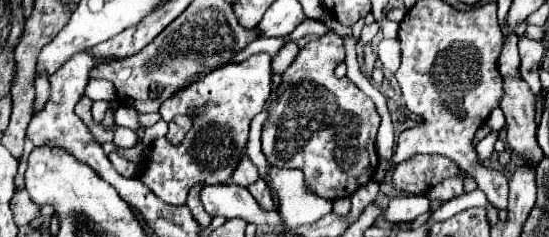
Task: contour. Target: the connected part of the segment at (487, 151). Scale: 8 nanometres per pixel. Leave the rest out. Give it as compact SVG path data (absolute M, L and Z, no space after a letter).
M491 130L491 134L487 134L487 136L485 136L477 146L475 146L479 160L485 160L485 158L489 158L489 156L491 156L493 146L495 146L495 142L497 142L497 138L499 138L499 132L497 132L497 130Z

